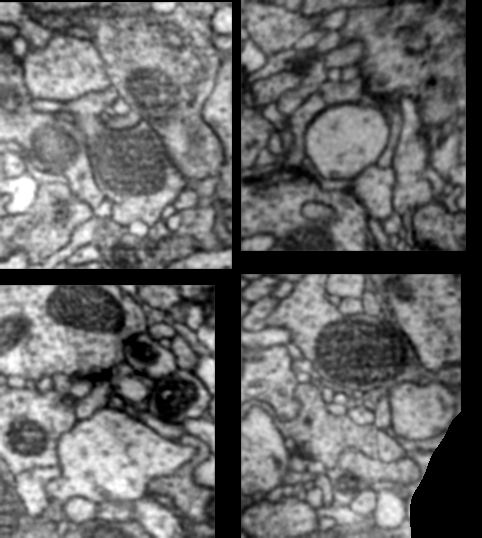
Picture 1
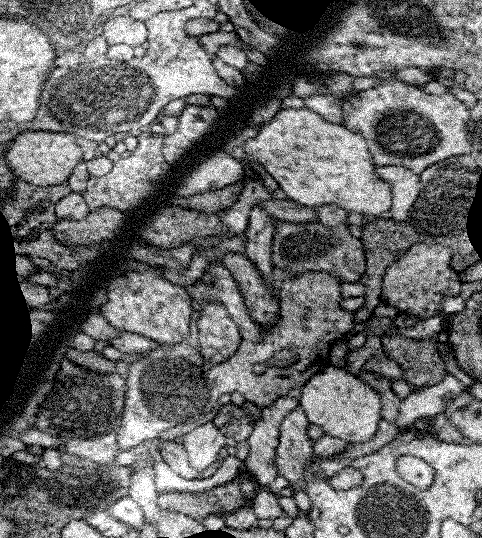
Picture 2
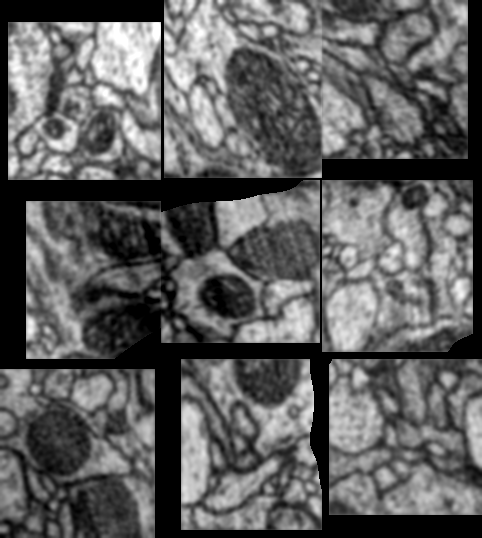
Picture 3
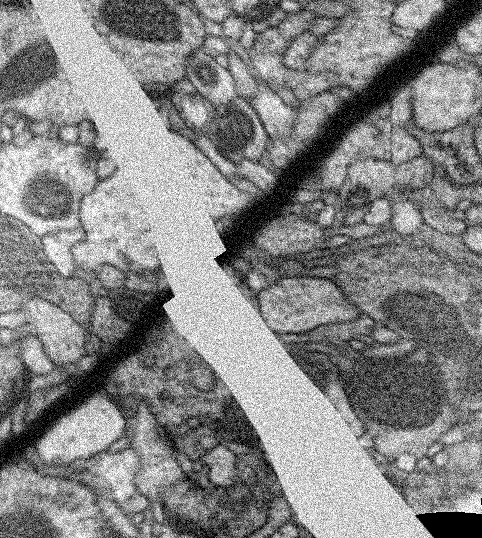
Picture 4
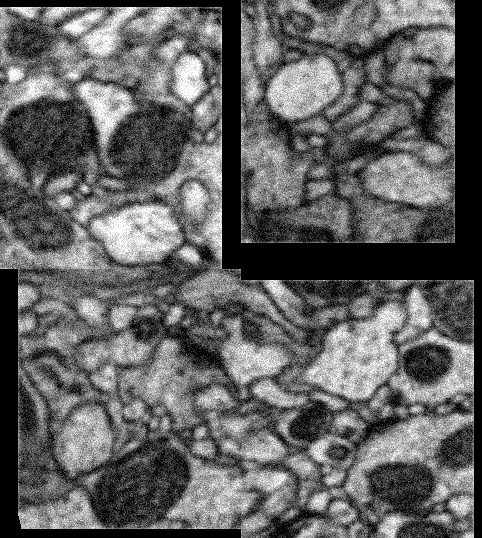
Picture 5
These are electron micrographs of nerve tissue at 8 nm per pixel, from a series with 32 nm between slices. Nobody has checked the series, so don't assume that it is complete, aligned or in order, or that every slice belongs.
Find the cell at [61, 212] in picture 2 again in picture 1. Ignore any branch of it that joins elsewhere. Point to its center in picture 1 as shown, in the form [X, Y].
[389, 451]

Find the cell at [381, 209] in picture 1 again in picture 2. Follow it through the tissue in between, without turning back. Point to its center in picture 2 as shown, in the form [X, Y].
[295, 448]

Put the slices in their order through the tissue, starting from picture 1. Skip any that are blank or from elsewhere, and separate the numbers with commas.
1, 4, 5, 3, 2

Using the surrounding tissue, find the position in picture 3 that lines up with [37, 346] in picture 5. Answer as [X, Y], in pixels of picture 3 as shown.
[438, 296]

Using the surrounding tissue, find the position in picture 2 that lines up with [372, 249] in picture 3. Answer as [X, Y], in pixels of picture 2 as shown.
[93, 188]

